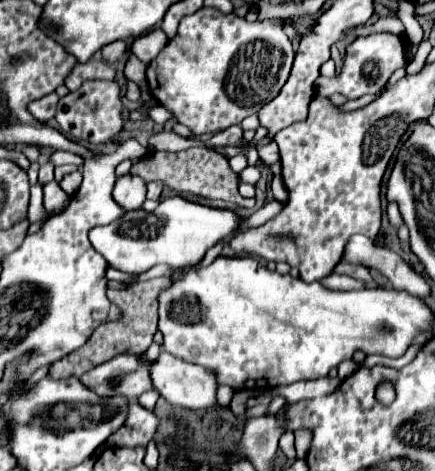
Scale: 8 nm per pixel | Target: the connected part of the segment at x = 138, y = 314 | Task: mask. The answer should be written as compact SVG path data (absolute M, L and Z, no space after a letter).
M158 277L158 279L148 279L142 283L134 283L124 291L114 291L108 289L108 297L112 303L122 307L122 319L114 321L114 323L106 323L106 329L102 329L102 325L92 333L92 337L88 339L88 343L76 351L72 351L70 355L66 355L64 359L56 361L50 369L50 377L52 379L62 379L68 375L84 375L86 371L90 371L92 367L112 359L118 353L124 351L132 351L132 353L144 353L150 343L152 343L152 335L158 329L158 295L160 291L164 291L166 287L172 285L170 277Z

